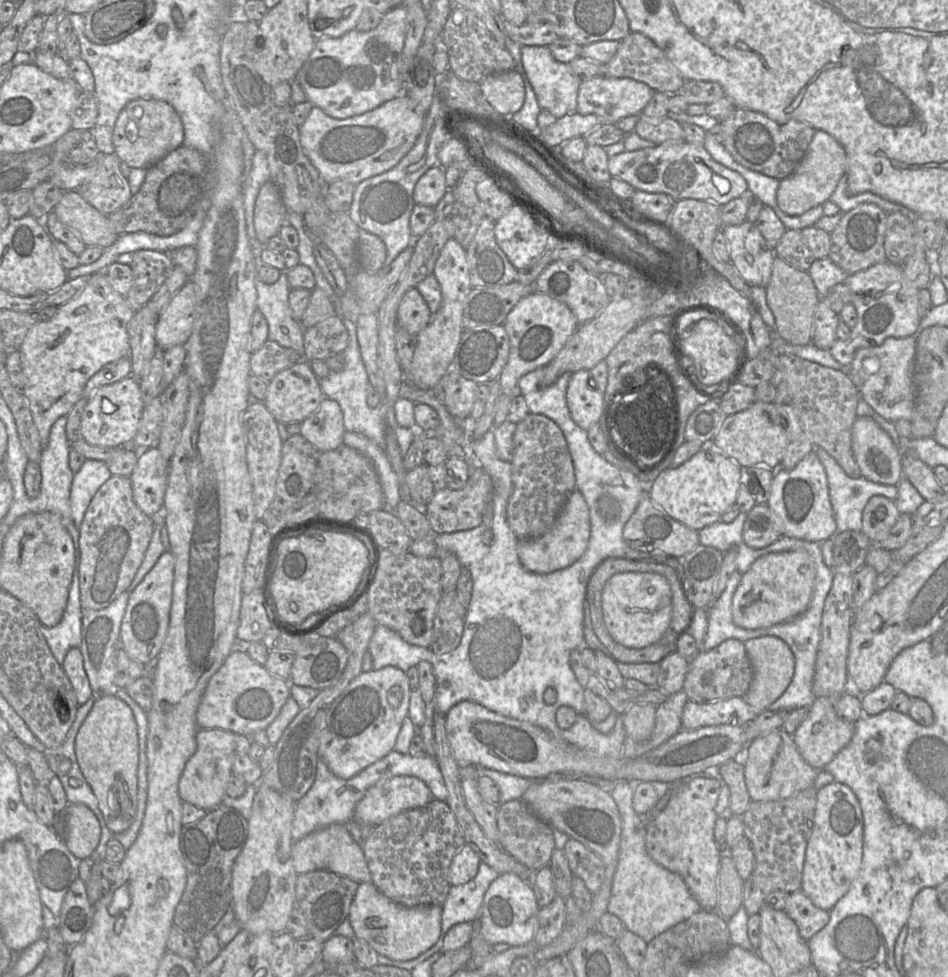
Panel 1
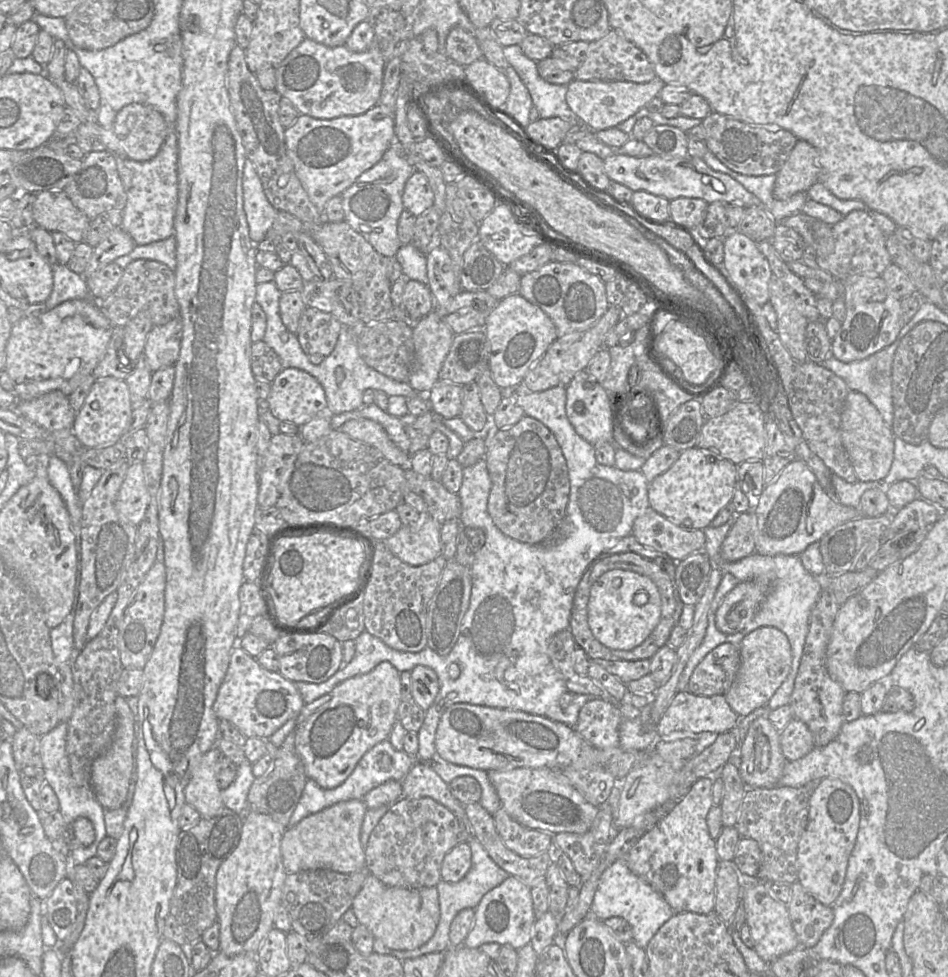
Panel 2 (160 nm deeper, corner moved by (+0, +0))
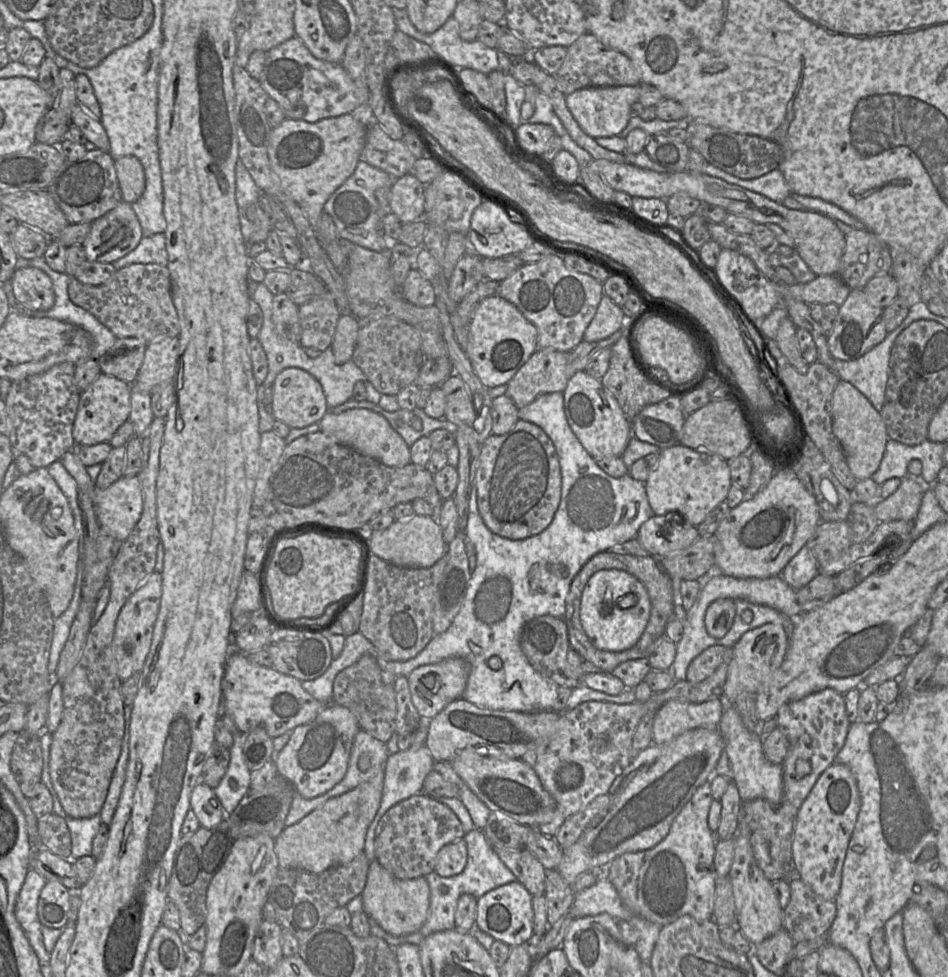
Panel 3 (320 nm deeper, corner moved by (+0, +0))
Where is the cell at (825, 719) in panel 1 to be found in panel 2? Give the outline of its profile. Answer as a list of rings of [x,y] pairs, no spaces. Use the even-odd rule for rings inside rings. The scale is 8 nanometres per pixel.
[[[793,719],[780,732],[780,745],[788,761],[801,759],[815,748],[812,733],[807,725],[798,719]]]

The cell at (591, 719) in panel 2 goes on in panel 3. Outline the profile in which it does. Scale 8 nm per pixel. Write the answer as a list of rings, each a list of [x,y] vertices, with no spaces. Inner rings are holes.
[[[726,647],[726,650],[722,658],[722,663],[719,665],[719,667],[711,676],[709,676],[708,678],[706,678],[705,680],[699,683],[691,683],[687,679],[681,681],[674,681],[671,687],[669,687],[667,690],[659,693],[653,693],[651,697],[645,702],[634,701],[633,703],[630,704],[617,704],[617,703],[605,702],[605,701],[585,701],[571,710],[564,710],[562,712],[558,712],[560,713],[560,720],[558,722],[558,730],[556,731],[556,733],[553,736],[549,737],[548,739],[544,739],[544,741],[536,748],[527,751],[521,758],[522,761],[526,762],[528,765],[530,765],[533,768],[544,789],[548,791],[556,801],[556,809],[550,821],[540,824],[539,826],[529,826],[529,827],[536,827],[541,834],[547,837],[554,837],[560,826],[569,816],[574,815],[579,811],[581,811],[582,809],[584,809],[597,796],[607,794],[614,779],[617,776],[621,775],[632,761],[632,759],[630,759],[630,748],[632,744],[632,737],[640,720],[649,712],[657,712],[657,710],[661,706],[663,706],[665,703],[667,703],[670,700],[678,700],[678,701],[691,702],[691,703],[703,703],[708,700],[719,698],[721,695],[723,695],[723,688],[726,682],[727,672],[732,658],[733,658],[733,647]]]

